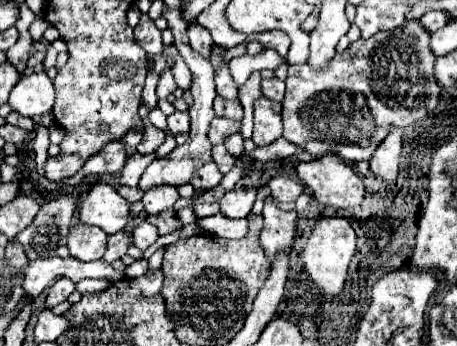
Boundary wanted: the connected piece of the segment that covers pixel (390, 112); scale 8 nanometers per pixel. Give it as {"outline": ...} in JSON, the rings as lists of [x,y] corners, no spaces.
{"outline":[[[418,21],[404,23],[402,27],[386,33],[378,33],[370,39],[358,39],[344,53],[336,53],[328,69],[314,71],[308,65],[290,65],[286,79],[286,97],[282,101],[284,139],[300,149],[320,157],[324,153],[336,153],[346,161],[370,159],[376,147],[388,135],[388,119],[398,119],[398,127],[412,125],[428,117],[440,99],[440,87],[432,75],[434,59],[428,49],[430,33],[422,29]]]}

